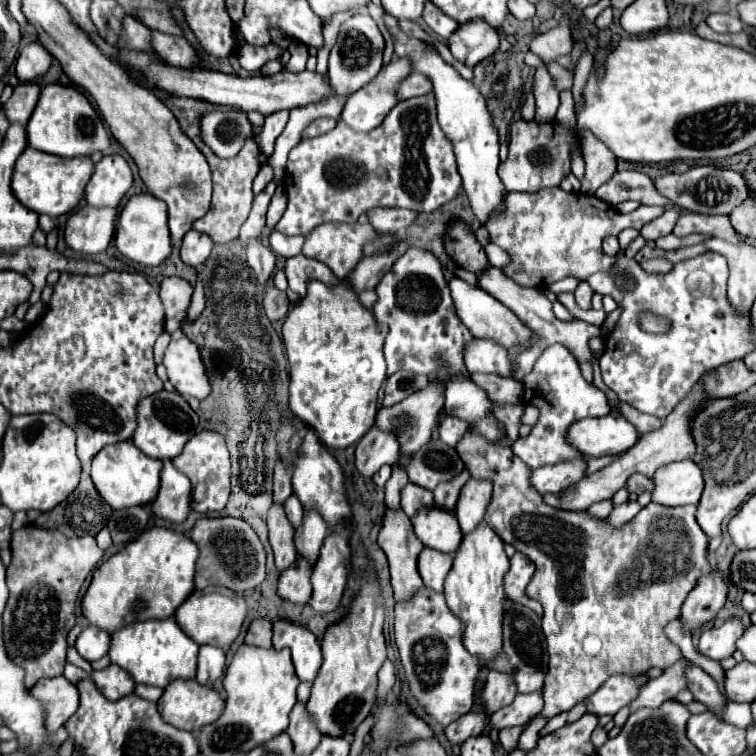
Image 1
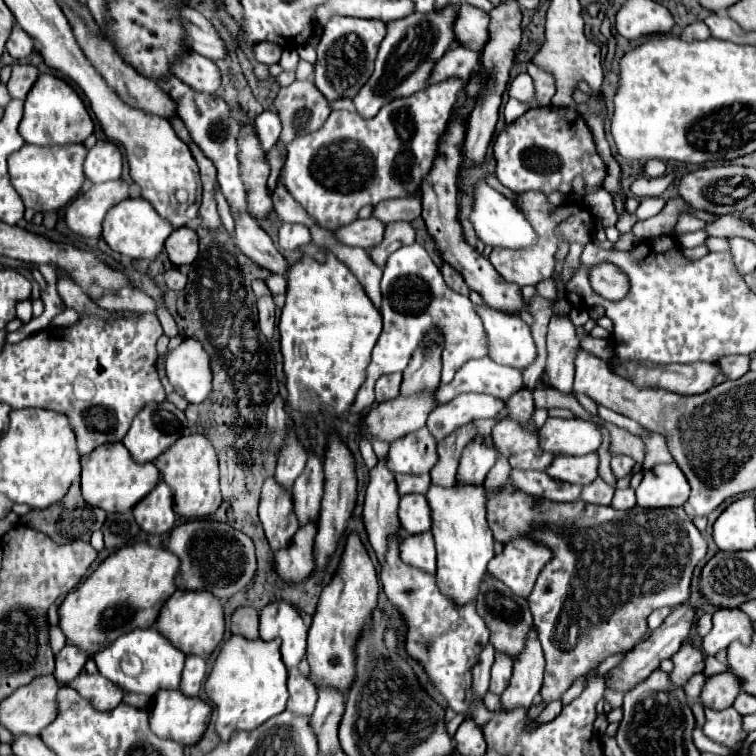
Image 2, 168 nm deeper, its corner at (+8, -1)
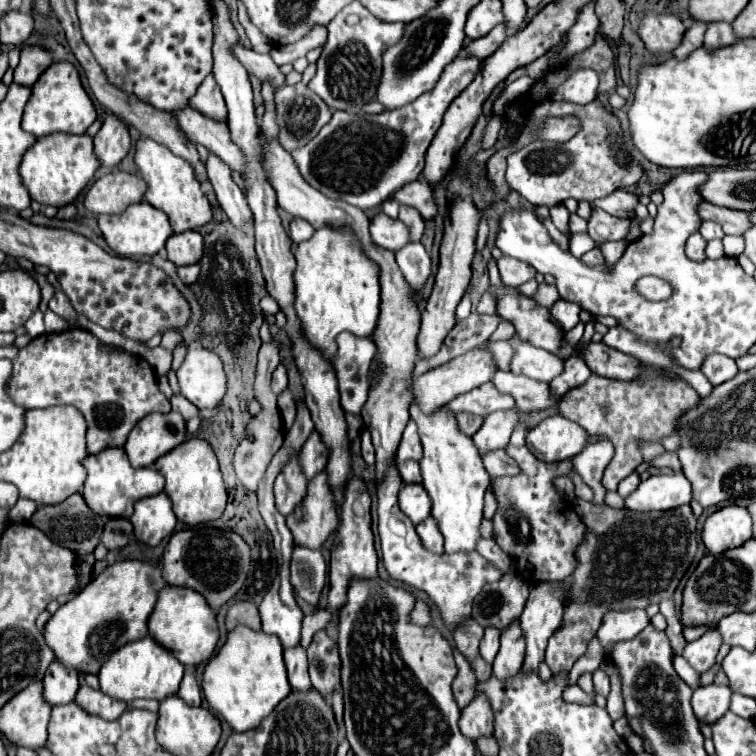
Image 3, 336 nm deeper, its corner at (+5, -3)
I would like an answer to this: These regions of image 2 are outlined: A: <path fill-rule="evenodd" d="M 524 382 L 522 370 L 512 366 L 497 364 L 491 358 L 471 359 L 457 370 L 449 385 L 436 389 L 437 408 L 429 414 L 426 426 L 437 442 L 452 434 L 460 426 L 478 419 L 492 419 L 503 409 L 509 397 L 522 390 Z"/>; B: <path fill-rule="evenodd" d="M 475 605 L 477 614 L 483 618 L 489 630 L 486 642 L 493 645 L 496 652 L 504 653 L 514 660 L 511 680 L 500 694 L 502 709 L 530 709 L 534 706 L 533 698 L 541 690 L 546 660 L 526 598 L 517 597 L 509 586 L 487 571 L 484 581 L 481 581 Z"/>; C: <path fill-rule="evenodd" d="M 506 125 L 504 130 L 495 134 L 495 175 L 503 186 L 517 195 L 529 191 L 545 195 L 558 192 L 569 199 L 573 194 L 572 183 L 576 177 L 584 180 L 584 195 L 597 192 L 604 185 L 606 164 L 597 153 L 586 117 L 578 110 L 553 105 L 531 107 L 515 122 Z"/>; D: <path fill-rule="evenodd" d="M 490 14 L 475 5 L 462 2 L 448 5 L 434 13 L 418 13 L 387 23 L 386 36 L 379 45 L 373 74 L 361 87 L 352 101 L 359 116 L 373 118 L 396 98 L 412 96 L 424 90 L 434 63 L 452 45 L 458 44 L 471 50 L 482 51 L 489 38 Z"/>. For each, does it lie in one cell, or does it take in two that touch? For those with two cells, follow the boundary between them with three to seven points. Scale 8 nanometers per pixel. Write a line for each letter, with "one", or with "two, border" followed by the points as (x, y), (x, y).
A: two, border (505, 401), (487, 393), (461, 392), (443, 404), (438, 405)
B: two, border (533, 624), (527, 633), (523, 648), (514, 660)
C: one
D: two, border (460, 5), (452, 27), (456, 43)

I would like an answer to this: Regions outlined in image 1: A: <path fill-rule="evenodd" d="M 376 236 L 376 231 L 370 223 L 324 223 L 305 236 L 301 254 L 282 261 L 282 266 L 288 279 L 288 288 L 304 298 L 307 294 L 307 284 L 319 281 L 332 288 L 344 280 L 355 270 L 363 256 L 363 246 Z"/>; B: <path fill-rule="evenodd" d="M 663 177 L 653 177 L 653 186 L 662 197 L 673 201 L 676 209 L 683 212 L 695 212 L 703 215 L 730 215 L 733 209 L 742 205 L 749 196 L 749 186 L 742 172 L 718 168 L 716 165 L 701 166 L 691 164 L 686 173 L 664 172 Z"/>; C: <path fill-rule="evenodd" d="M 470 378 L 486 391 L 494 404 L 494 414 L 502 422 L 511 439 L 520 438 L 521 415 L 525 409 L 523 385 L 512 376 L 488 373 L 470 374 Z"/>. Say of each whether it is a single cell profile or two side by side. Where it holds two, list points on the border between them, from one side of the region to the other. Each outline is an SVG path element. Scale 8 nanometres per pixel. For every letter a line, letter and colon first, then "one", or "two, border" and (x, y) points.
A: two, border (301, 254), (320, 260), (340, 281)
B: one
C: two, border (494, 404), (497, 401), (523, 404)

